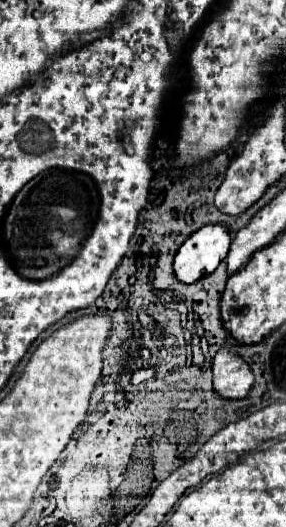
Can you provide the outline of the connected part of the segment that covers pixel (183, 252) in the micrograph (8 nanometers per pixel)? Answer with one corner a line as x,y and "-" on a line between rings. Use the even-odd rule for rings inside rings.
207,224
193,232
179,248
173,272
177,280
191,284
211,274
227,256
231,244
231,230
227,224

